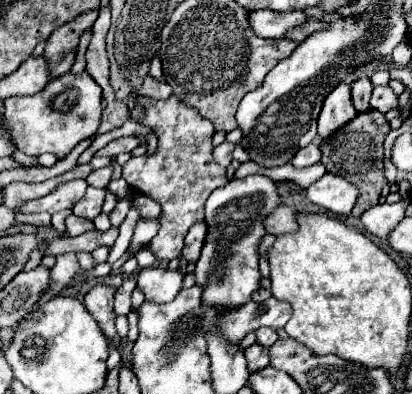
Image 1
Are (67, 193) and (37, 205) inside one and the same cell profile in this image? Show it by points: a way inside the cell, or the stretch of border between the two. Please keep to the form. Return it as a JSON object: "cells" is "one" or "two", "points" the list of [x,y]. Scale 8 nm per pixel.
{"cells":"one","points":[[51,200]]}

